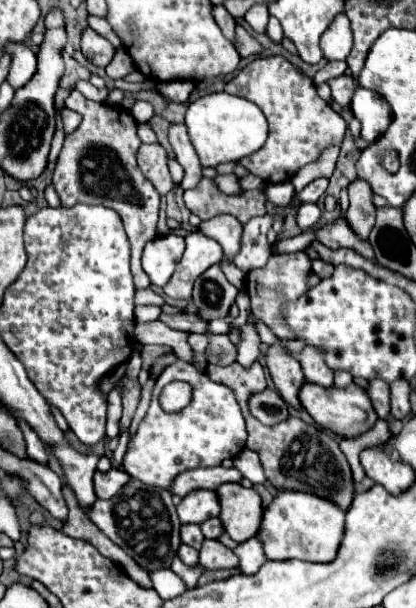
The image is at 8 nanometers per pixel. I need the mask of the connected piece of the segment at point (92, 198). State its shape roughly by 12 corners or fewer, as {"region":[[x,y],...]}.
{"region":[[78,90],[52,174],[60,204],[116,210],[136,290],[156,238],[160,194],[142,176],[138,122]]}

